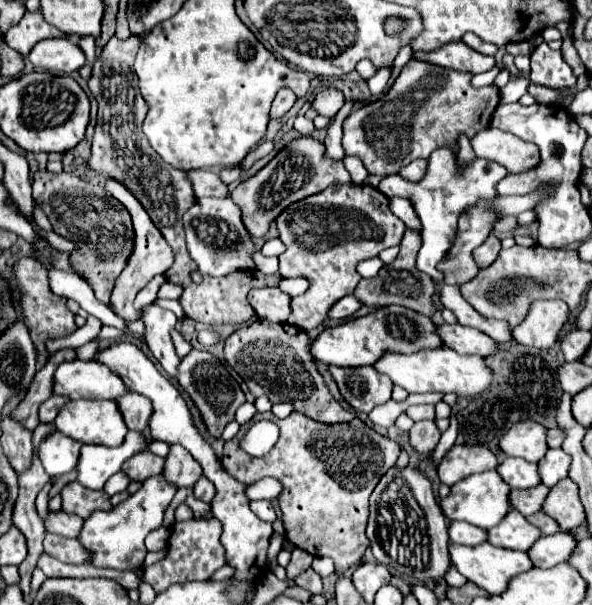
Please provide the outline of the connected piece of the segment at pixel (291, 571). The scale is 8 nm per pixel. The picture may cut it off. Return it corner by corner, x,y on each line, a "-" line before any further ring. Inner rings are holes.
294,549
294,551
292,551
292,559
290,559
288,567
286,567
288,577
294,579
300,571
308,569
308,567
312,565
312,559
314,559
314,557
312,557
310,553
304,553
304,549

